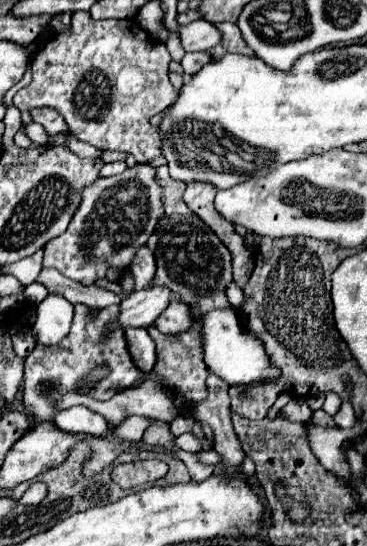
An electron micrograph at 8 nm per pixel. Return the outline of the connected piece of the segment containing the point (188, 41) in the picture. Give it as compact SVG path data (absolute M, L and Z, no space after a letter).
M196 20L180 26L180 40L186 52L202 52L218 46L222 42L222 32L212 22Z

